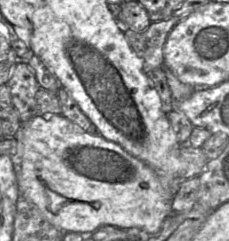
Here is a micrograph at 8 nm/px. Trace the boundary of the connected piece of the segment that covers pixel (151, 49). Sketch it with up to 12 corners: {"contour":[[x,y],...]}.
{"contour":[[171,16],[143,32],[123,28],[146,74],[164,66]]}

